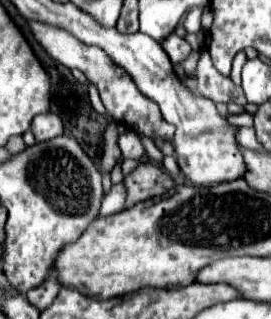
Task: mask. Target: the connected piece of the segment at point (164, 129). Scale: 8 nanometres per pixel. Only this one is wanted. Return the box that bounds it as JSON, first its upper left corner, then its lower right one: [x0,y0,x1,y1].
[27,20,173,140]

